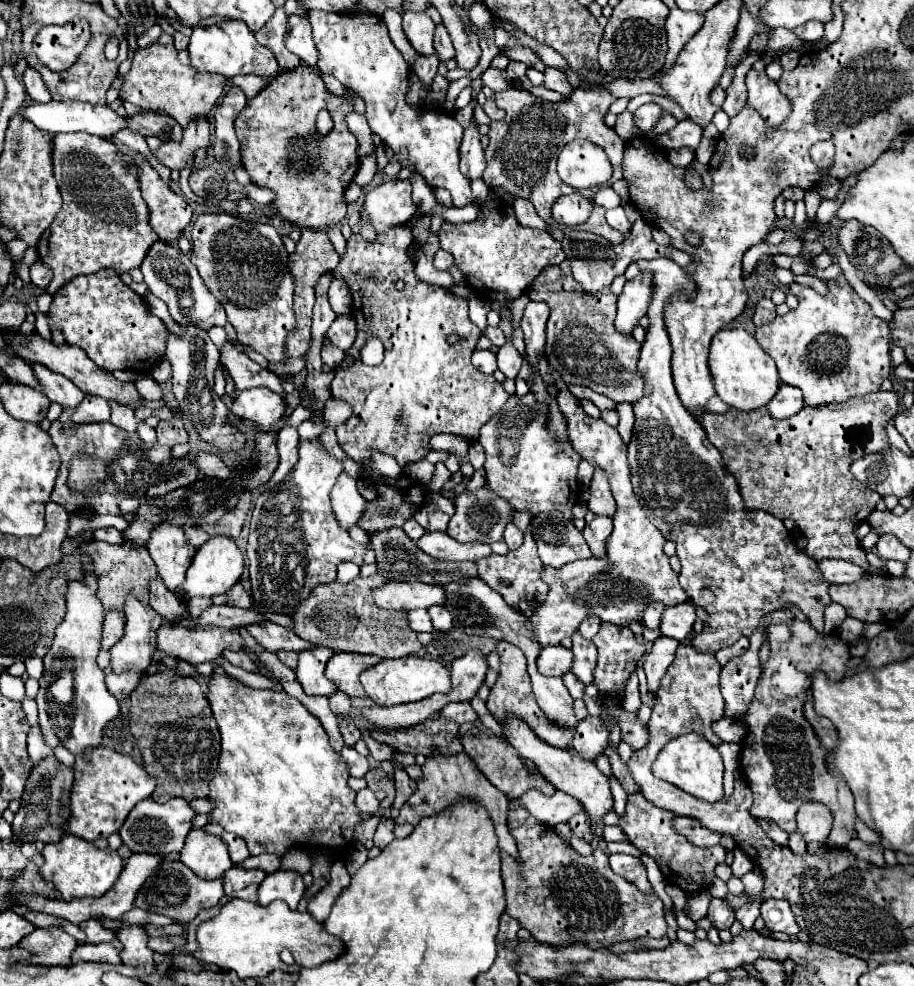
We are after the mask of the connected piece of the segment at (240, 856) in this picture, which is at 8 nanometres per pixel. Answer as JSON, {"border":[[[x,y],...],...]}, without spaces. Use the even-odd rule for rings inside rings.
{"border":[[[222,833],[222,841],[228,845],[228,853],[230,853],[230,859],[234,863],[240,863],[244,861],[250,853],[246,849],[246,843],[244,839],[240,839],[238,835],[232,835],[232,833]]]}

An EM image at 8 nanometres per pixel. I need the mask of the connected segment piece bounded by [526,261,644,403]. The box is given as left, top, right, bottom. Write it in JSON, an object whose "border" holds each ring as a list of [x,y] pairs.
{"border":[[[564,261],[560,265],[546,267],[528,287],[526,295],[530,299],[546,301],[550,307],[546,359],[554,369],[560,371],[566,385],[574,383],[590,387],[596,393],[610,397],[614,403],[634,403],[644,395],[644,379],[636,369],[640,343],[636,343],[632,335],[620,335],[614,329],[616,295],[610,289],[584,293],[572,279],[570,263]]]}

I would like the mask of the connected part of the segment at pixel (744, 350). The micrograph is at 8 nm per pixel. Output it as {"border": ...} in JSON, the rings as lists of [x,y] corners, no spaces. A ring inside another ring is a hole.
{"border":[[[744,329],[718,331],[710,345],[708,363],[710,363],[712,377],[714,377],[716,393],[730,407],[736,407],[742,411],[764,407],[776,395],[780,387],[780,377],[778,377],[774,359],[770,359],[764,353],[764,349],[756,343],[756,339]]]}

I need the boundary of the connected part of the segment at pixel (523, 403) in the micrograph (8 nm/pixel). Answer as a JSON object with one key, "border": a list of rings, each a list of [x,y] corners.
{"border":[[[532,393],[518,397],[510,395],[508,403],[498,415],[494,415],[482,429],[478,443],[486,453],[486,481],[496,495],[506,499],[516,511],[540,513],[540,511],[562,511],[566,519],[572,519],[572,507],[580,497],[576,471],[580,455],[572,445],[556,443],[546,431],[546,411],[536,405]]]}

